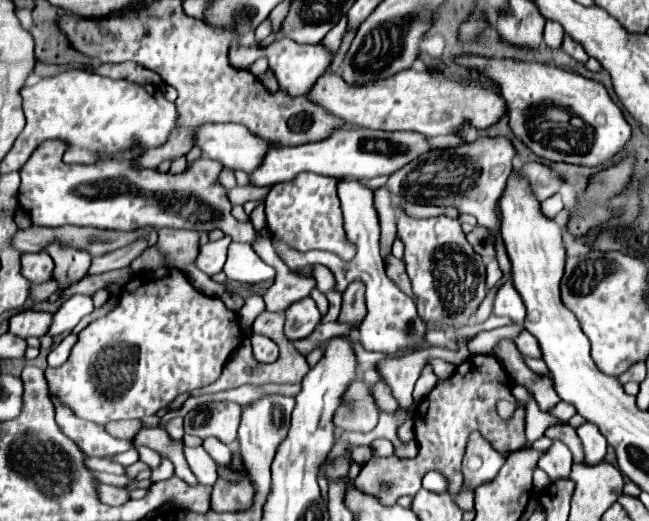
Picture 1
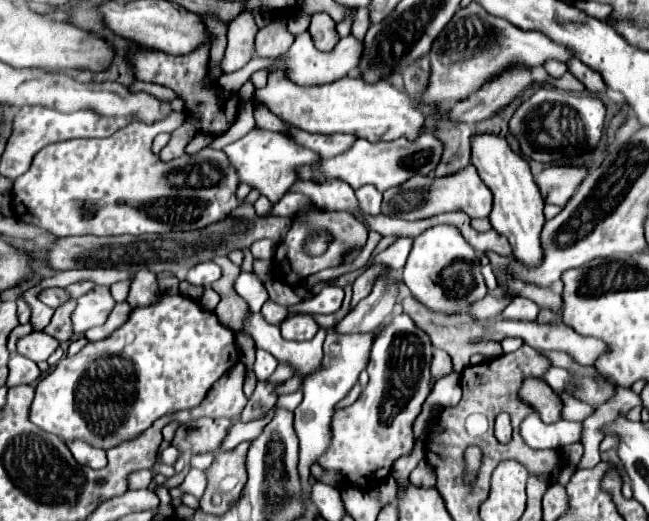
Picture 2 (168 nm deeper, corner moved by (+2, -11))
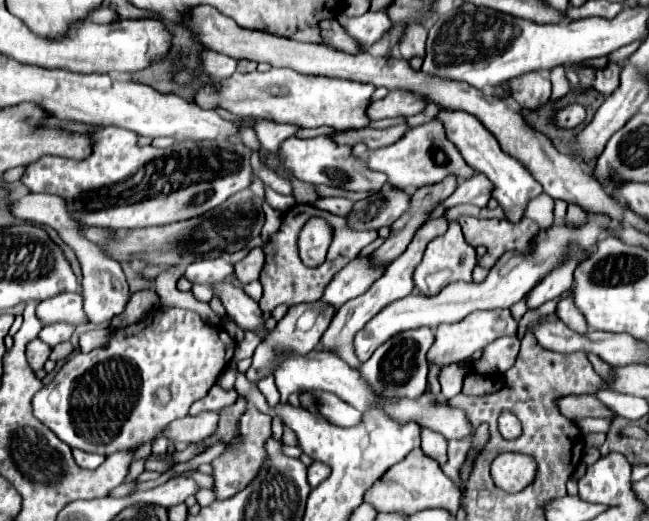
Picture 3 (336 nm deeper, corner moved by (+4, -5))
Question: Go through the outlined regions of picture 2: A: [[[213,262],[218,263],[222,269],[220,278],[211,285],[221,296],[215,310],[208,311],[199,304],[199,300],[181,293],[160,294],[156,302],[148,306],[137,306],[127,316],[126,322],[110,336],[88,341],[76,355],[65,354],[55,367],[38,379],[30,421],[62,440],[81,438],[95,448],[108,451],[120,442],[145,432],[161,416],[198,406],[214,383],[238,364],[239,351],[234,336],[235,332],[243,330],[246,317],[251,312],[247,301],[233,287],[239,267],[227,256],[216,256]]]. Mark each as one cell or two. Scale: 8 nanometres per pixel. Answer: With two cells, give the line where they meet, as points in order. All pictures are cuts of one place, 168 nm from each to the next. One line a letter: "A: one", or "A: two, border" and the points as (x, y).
A: two, border (213, 311), (217, 318), (234, 332)

